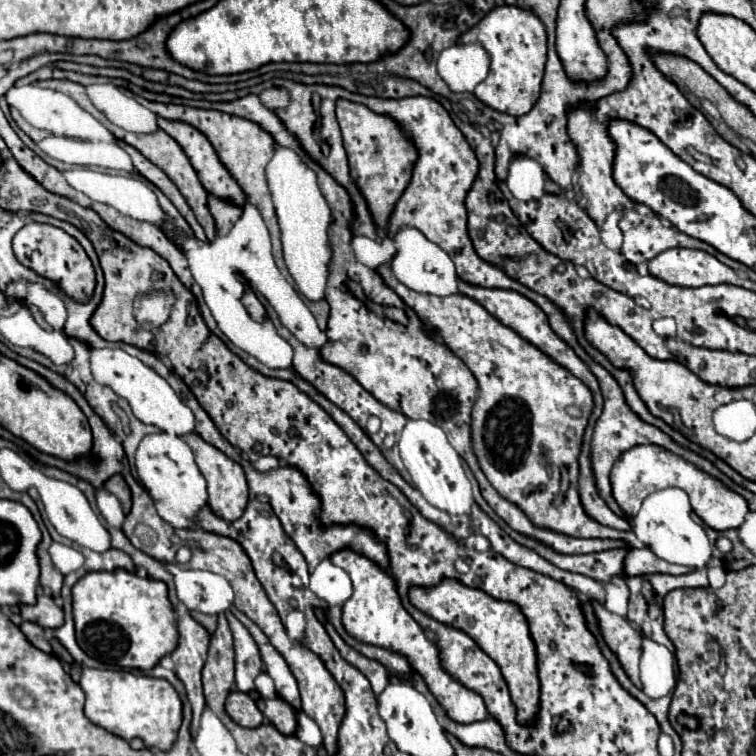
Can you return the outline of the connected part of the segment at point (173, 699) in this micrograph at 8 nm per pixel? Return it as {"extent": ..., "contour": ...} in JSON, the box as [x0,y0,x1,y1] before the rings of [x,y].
{"extent":[80,668,182,750],"contour":[[[82,668],[80,688],[86,694],[84,714],[90,722],[124,738],[140,738],[148,748],[170,750],[182,722],[182,702],[168,680],[119,669]]]}

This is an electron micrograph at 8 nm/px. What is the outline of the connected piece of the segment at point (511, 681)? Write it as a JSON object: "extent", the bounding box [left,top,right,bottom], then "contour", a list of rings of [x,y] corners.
{"extent":[408,578,540,724],"contour":[[[444,578],[440,584],[422,588],[422,586],[410,586],[408,590],[410,602],[428,614],[430,618],[454,626],[462,632],[466,632],[470,638],[478,642],[478,646],[500,666],[504,680],[510,688],[512,702],[516,706],[516,720],[518,724],[532,724],[540,710],[540,682],[538,682],[538,670],[536,670],[536,648],[534,640],[530,636],[530,628],[526,624],[526,616],[522,616],[522,610],[516,604],[494,600],[486,592],[478,588],[468,588],[462,582],[454,578]]]}

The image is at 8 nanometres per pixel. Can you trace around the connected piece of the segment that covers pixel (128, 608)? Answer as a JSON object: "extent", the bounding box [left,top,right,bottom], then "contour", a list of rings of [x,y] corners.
{"extent":[72,570,178,670],"contour":[[[126,570],[88,572],[74,584],[72,596],[76,640],[98,662],[118,668],[150,670],[178,646],[176,616],[168,600],[168,588],[160,580],[140,578]]]}

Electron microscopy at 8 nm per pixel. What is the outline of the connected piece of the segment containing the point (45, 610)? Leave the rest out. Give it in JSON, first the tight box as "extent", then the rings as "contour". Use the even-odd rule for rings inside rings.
{"extent":[20,594,64,628],"contour":[[[38,594],[38,602],[34,606],[20,606],[22,618],[38,624],[40,628],[60,628],[64,624],[64,612],[54,604],[54,600],[46,594]]]}

